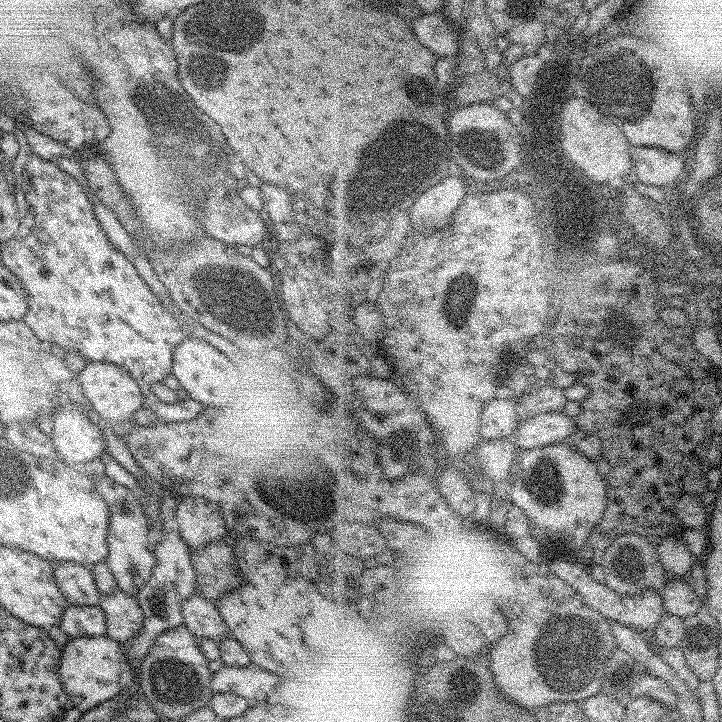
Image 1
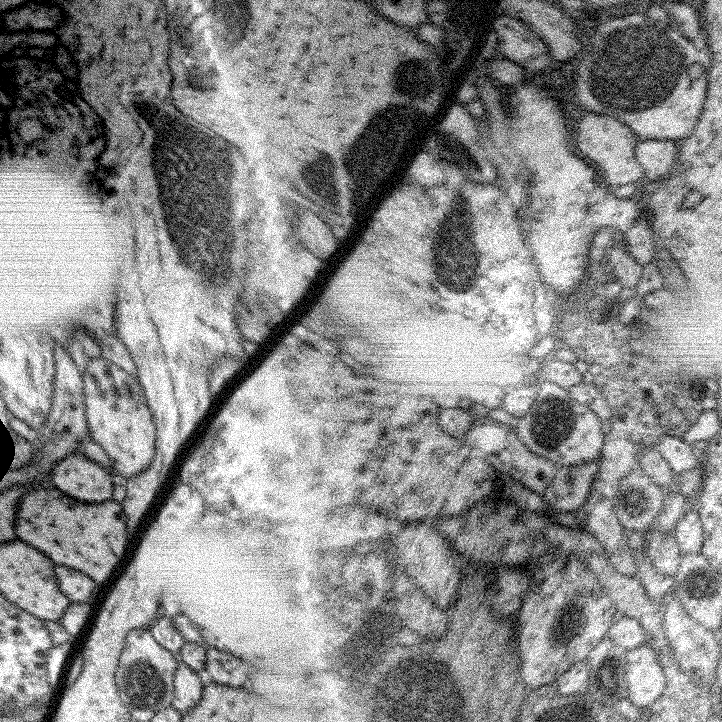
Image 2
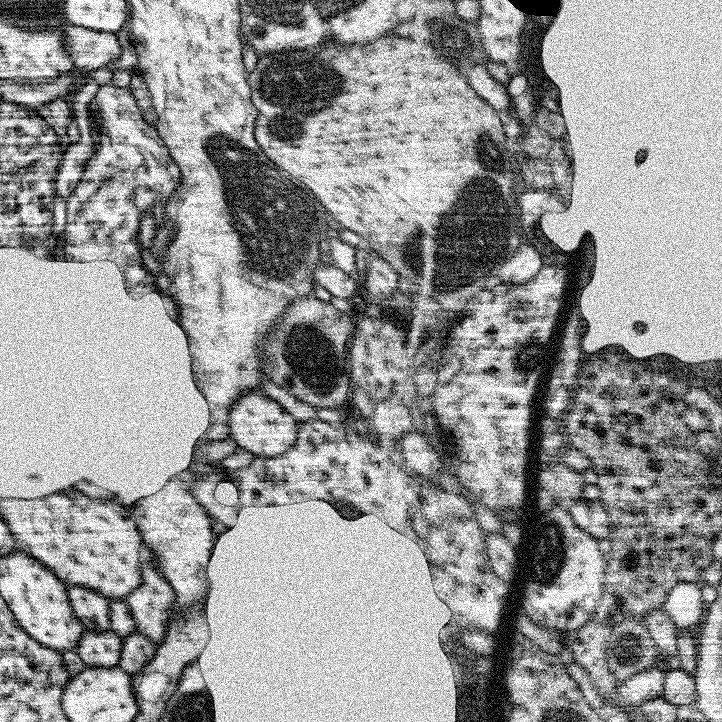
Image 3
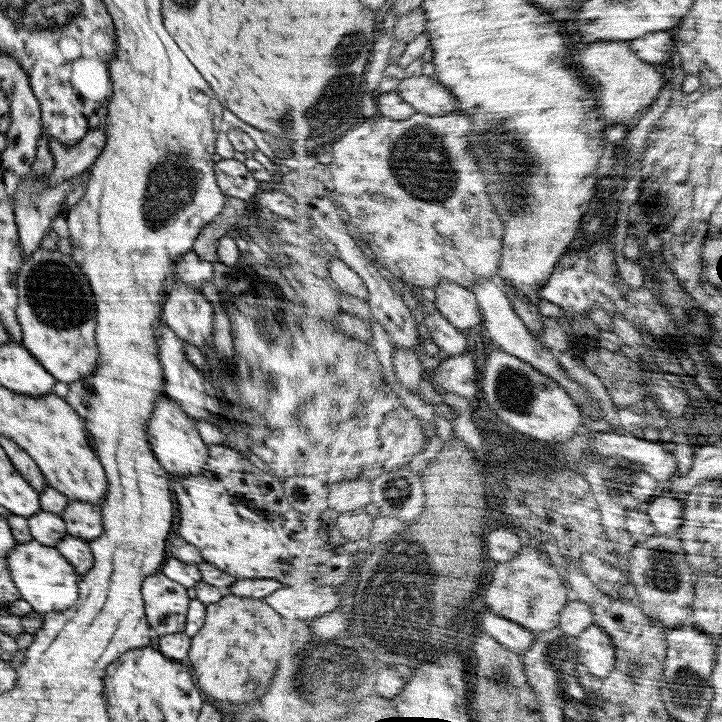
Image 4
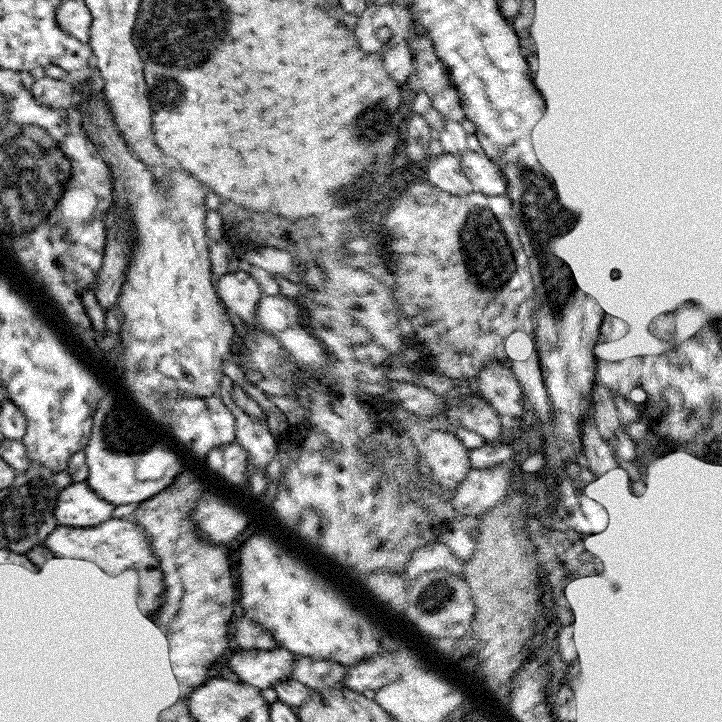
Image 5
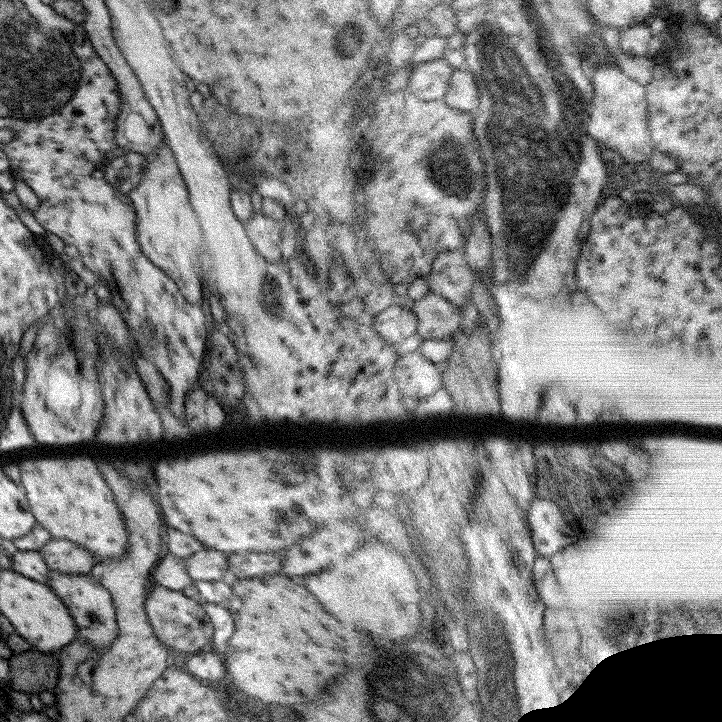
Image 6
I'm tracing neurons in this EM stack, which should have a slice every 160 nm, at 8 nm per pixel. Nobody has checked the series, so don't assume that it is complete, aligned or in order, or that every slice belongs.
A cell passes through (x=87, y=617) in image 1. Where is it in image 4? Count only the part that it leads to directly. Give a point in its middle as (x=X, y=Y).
(x=48, y=528)

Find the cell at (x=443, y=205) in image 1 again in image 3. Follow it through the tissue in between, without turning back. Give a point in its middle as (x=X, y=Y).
(x=528, y=262)

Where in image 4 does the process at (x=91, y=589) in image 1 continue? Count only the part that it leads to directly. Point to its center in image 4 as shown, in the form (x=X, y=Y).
(x=26, y=467)

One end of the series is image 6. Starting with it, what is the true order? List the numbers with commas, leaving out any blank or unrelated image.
6, 5, 4, 2, 3, 1

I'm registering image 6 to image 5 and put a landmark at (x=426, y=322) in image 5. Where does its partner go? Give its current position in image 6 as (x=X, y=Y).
(x=383, y=237)

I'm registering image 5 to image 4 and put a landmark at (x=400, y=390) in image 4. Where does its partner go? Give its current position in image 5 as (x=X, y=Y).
(x=441, y=489)

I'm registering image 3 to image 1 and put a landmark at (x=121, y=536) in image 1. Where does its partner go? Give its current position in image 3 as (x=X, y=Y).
(x=150, y=568)

